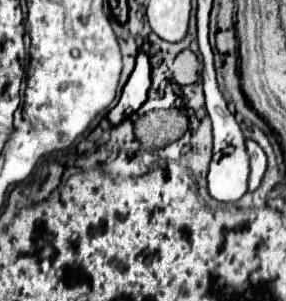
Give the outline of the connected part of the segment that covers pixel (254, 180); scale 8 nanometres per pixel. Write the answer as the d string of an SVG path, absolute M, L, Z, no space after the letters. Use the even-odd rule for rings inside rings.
M247 140L247 154L249 154L249 160L251 160L251 174L249 174L249 190L255 190L265 174L265 168L267 168L267 158L265 158L265 152L261 150L261 146L255 142L255 140Z

